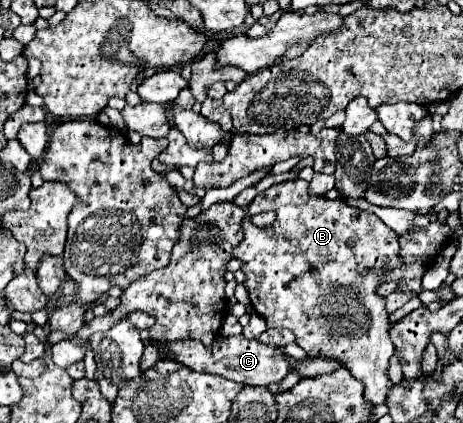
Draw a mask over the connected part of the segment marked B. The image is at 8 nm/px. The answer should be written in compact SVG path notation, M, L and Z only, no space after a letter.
M302 179L284 181L272 185L248 205L248 215L276 211L276 221L266 227L254 227L248 219L242 223L244 239L234 249L234 257L246 261L246 289L252 307L258 315L266 319L268 327L286 327L296 335L296 343L312 357L334 357L342 361L348 371L364 383L366 399L372 405L384 403L390 389L388 361L394 353L394 343L390 341L390 319L386 311L386 299L376 293L382 283L382 271L396 269L402 265L398 257L398 235L386 227L374 213L350 207L344 201L330 201L322 195L310 195L308 183Z

